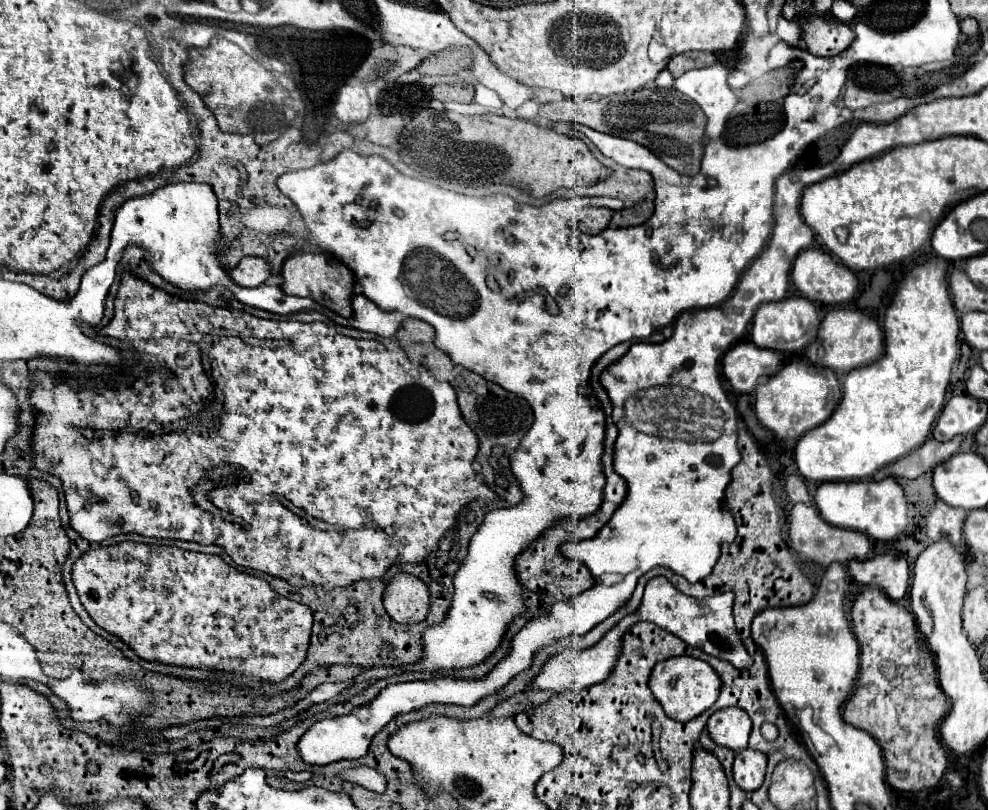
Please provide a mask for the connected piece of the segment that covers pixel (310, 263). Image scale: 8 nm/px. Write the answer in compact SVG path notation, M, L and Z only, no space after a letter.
M296 252L290 258L286 258L282 266L282 290L284 294L294 296L306 296L316 300L318 304L334 310L336 314L348 318L352 316L352 286L354 286L354 274L348 266L338 262L332 256L326 256L322 252Z

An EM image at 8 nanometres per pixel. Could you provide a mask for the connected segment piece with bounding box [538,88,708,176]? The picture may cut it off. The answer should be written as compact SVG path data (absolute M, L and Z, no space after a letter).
M642 88L624 96L582 102L564 98L560 102L540 104L538 114L550 122L576 122L598 132L638 142L680 174L690 176L700 170L708 118L700 112L696 102L688 100L688 96L680 96L676 88Z

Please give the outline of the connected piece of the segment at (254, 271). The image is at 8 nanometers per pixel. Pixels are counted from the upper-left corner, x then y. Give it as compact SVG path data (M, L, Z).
M244 258L236 268L230 270L230 278L244 288L256 288L270 276L270 266L260 258Z

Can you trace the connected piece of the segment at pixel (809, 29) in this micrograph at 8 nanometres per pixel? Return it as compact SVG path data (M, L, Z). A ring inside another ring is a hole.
M804 12L794 22L802 30L806 50L816 56L838 56L856 40L850 24L830 16L808 16Z

